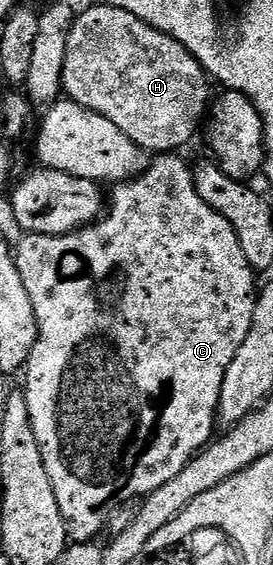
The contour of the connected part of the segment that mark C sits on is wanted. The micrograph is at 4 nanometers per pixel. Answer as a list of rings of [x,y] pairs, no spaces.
[[[162,152],[157,155],[158,158],[147,165],[143,174],[136,178],[130,179],[129,182],[119,182],[113,187],[114,203],[109,203],[108,213],[99,218],[92,226],[86,226],[83,230],[76,230],[72,234],[57,234],[56,236],[48,236],[47,234],[32,234],[26,236],[16,246],[16,257],[20,270],[20,276],[23,277],[26,288],[30,290],[31,300],[35,304],[35,312],[38,316],[38,323],[40,324],[40,335],[38,342],[34,346],[34,350],[30,354],[30,359],[24,368],[24,375],[26,374],[26,387],[24,393],[26,396],[26,403],[30,412],[30,423],[36,432],[36,440],[40,444],[43,452],[49,451],[50,446],[59,446],[62,449],[62,462],[51,461],[48,465],[48,476],[52,480],[52,488],[56,492],[56,498],[60,504],[60,510],[66,517],[66,524],[69,533],[72,535],[75,543],[88,542],[97,539],[97,534],[105,528],[110,522],[110,517],[117,512],[121,506],[126,506],[129,502],[137,500],[145,500],[152,492],[156,492],[164,484],[168,484],[168,480],[172,480],[176,476],[180,476],[184,472],[184,468],[192,459],[197,458],[207,446],[210,445],[214,434],[214,422],[219,421],[220,413],[219,406],[222,403],[222,385],[224,384],[228,368],[232,364],[232,360],[236,356],[236,352],[240,352],[240,344],[244,344],[244,340],[248,336],[248,332],[252,328],[252,320],[254,319],[254,303],[256,301],[256,286],[254,290],[254,277],[256,271],[250,265],[248,256],[244,252],[244,248],[240,244],[240,240],[232,224],[221,214],[221,212],[213,210],[208,204],[201,199],[194,183],[194,173],[192,166],[185,162],[184,159],[178,158],[177,153]]]

